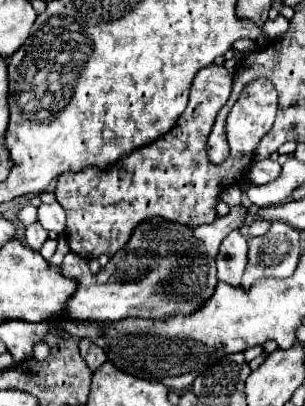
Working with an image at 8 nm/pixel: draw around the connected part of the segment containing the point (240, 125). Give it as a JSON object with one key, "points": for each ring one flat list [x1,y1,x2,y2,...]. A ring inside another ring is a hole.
{"points":[[223,65,205,67,193,79,187,109,177,119,175,127,167,135,163,135,163,139,157,139,155,143,141,147,139,151,135,151,135,155,127,155,127,159,121,159,119,163,115,163,115,167,111,167,111,171,95,171,95,169,87,169,81,173,67,171,59,177,55,195,57,195,57,201,63,205,63,209,67,211,67,243,75,255,79,255,83,259,95,259,103,253,115,255,119,249,125,247,135,223,139,223,147,217,153,217,153,215,161,215,169,221,183,223,189,227,199,227,203,223,215,221,215,217,217,217,215,205,219,201,223,187,247,177,247,171,253,161,253,151,255,151,257,143,261,141,261,137,271,129,271,125,275,121,275,111,277,111,277,91,275,91,273,83,269,79,257,81,257,89,261,85,259,91,255,87,247,89,247,91,253,91,249,97,245,97,249,101,249,107,245,101,245,109,231,109,231,113,229,113,227,141,231,147,231,155,221,165,209,163,207,135,215,123,217,111,225,105,225,101,231,93,231,79,233,79,233,73,227,71]]}

